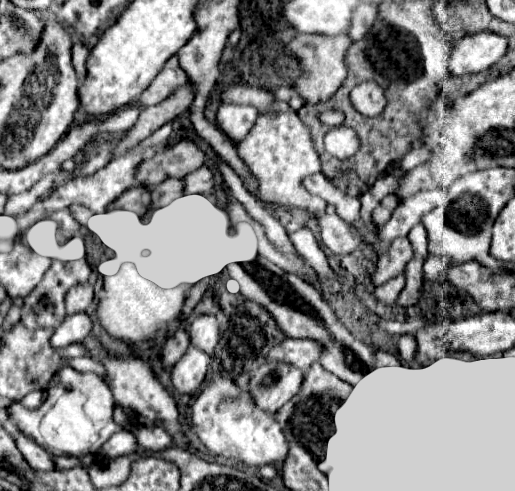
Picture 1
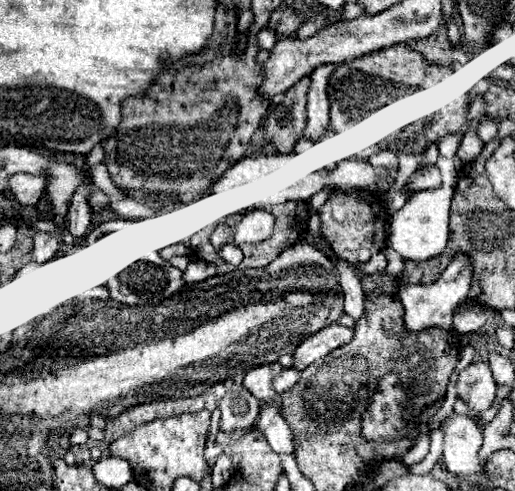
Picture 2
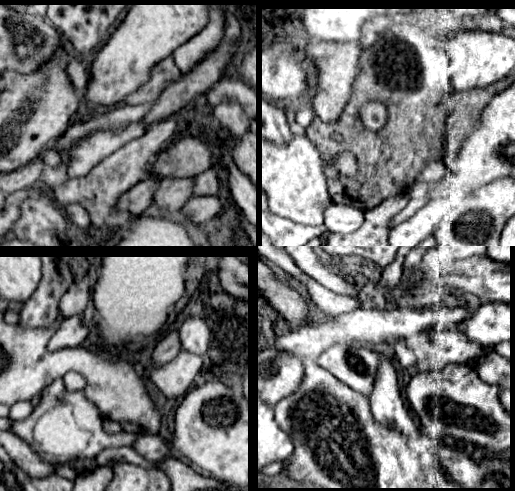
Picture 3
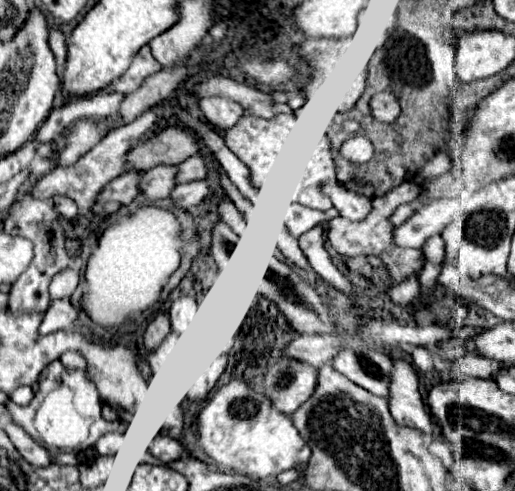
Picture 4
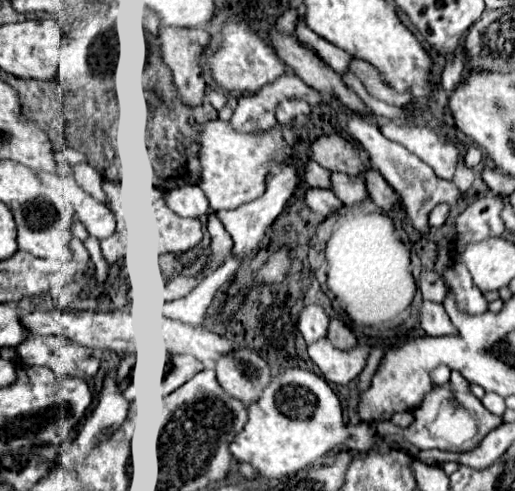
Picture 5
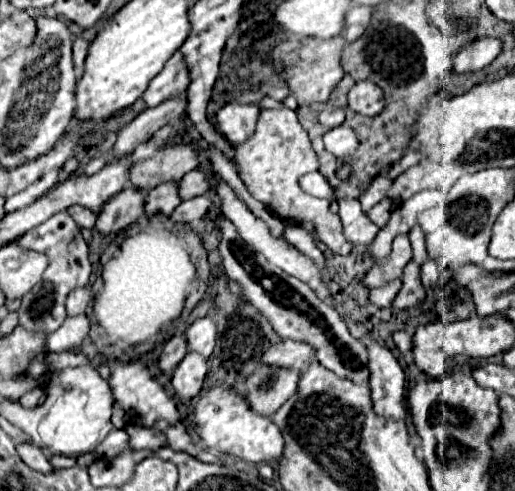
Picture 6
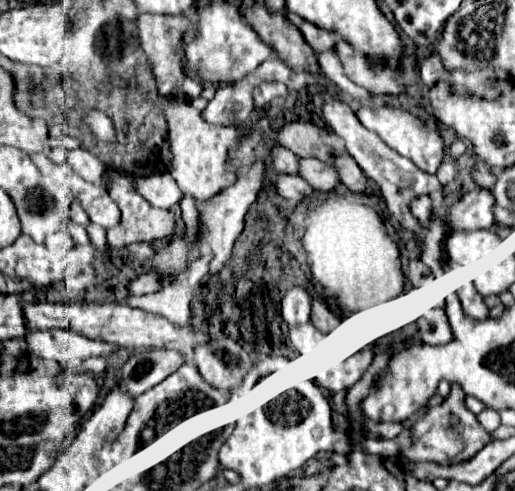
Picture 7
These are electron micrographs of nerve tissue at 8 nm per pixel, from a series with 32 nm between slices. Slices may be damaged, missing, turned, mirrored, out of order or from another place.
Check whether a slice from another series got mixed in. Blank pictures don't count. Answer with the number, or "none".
2

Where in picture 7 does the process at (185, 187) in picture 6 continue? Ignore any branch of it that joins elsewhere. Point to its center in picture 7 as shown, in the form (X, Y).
(283, 163)

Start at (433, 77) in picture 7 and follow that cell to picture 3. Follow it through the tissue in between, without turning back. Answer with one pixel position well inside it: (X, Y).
(76, 68)

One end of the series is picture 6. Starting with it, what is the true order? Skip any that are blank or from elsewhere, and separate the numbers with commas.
6, 1, 4, 3, 5, 7

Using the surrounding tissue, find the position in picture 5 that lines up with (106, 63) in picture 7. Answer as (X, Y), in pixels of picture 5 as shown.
(102, 75)

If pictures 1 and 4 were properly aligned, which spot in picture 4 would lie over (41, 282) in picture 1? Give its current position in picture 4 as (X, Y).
(23, 271)

